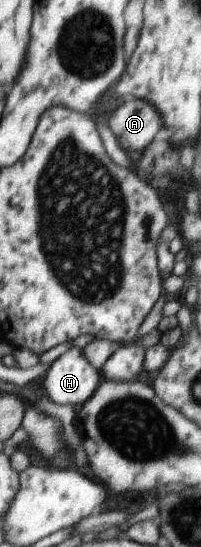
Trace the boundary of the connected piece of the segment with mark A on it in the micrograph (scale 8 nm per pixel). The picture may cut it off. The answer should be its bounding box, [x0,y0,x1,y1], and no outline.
[108,99,160,151]

